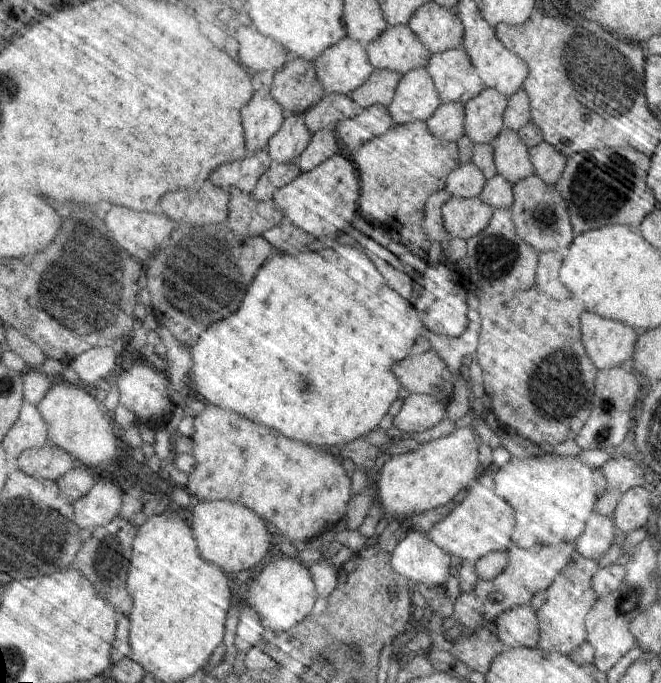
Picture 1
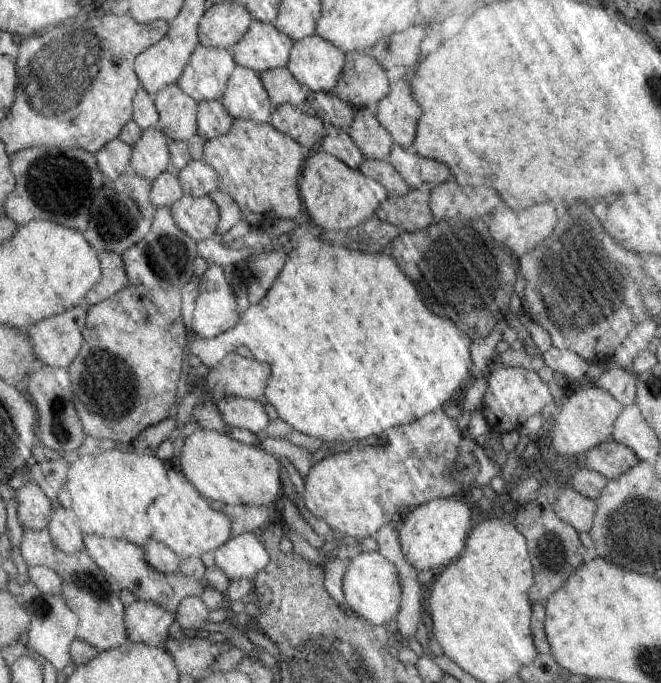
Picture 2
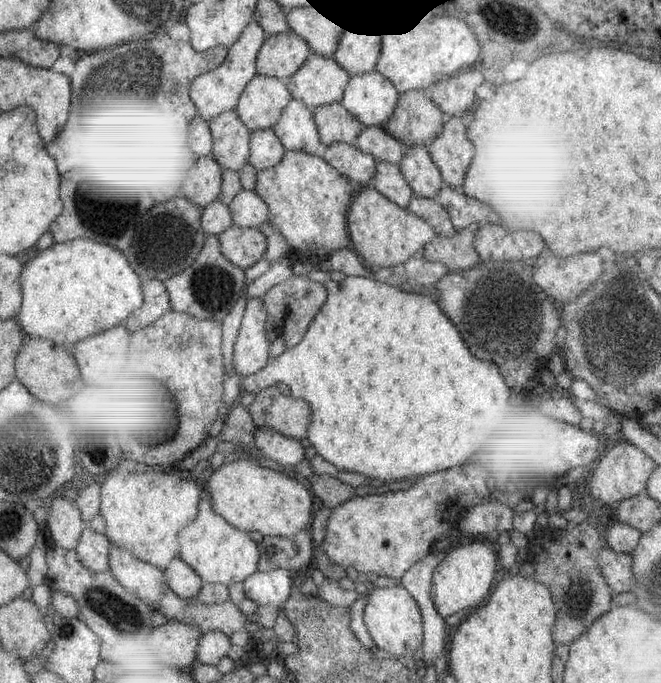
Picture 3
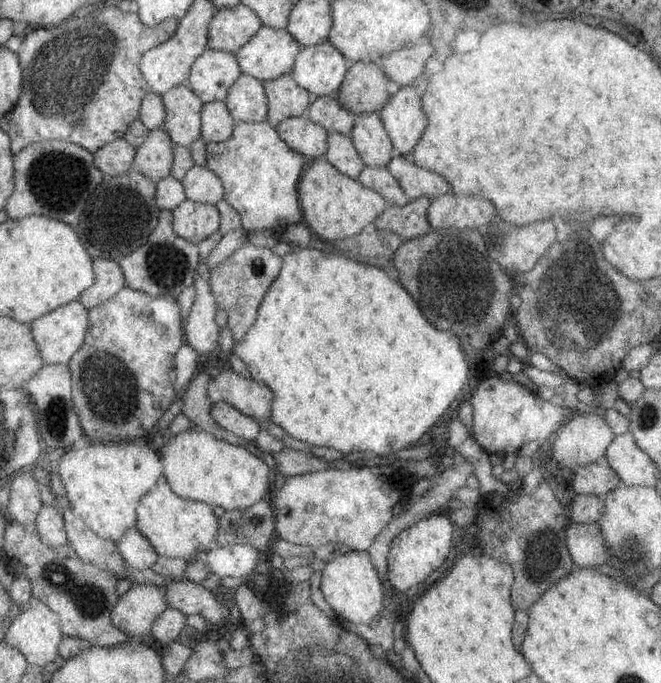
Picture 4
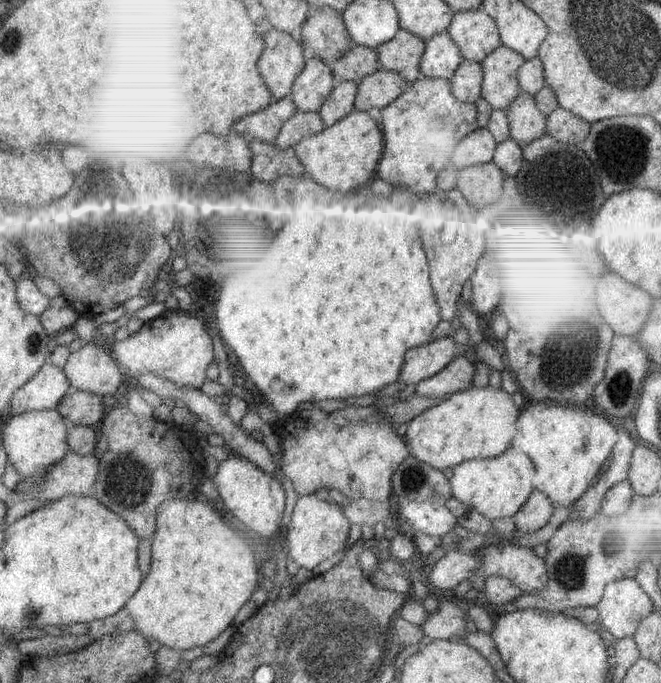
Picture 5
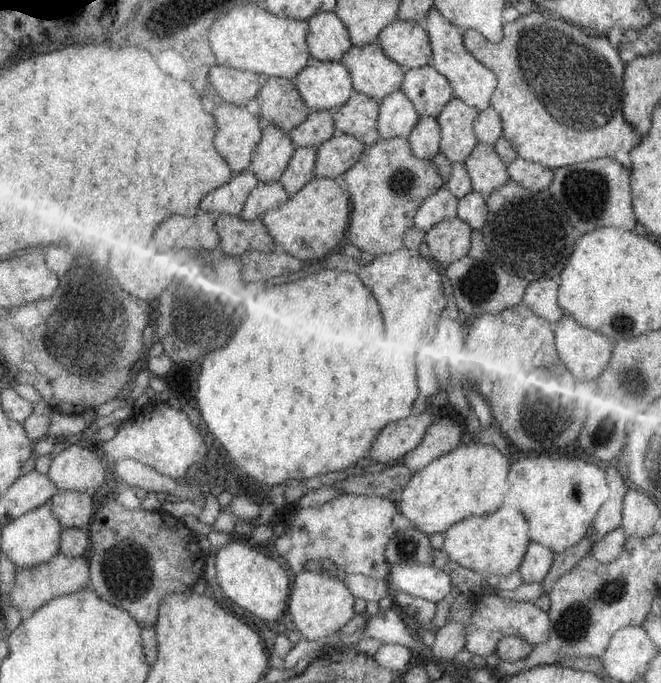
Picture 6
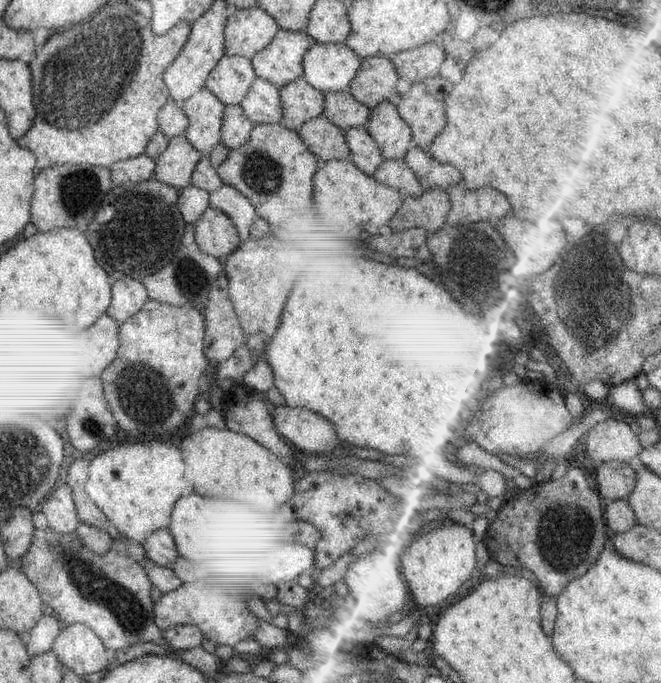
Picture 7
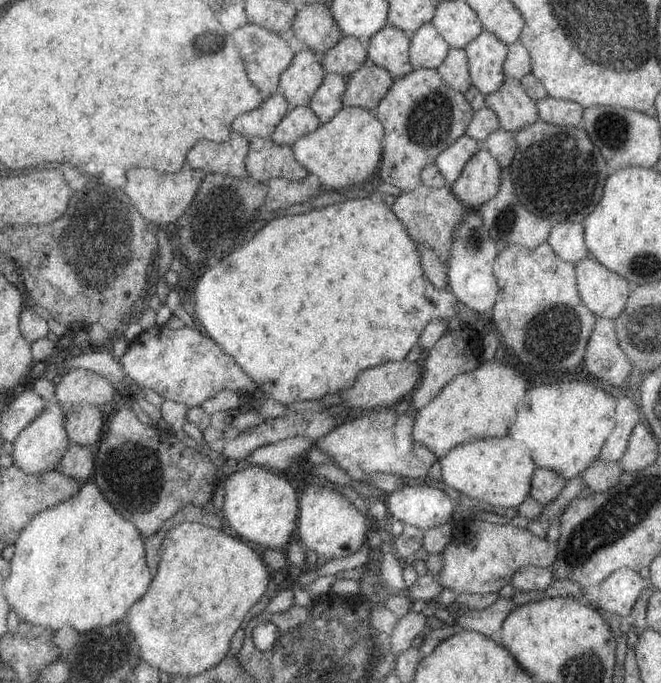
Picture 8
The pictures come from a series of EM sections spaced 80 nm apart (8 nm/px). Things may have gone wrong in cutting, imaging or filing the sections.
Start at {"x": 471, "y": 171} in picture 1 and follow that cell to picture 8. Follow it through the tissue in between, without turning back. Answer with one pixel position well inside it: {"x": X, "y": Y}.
{"x": 449, "y": 162}

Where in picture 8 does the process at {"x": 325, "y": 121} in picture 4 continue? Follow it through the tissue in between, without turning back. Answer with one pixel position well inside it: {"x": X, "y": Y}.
{"x": 350, "y": 55}

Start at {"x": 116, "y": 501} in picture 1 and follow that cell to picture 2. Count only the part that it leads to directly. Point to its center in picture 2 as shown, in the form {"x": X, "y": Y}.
{"x": 577, "y": 510}

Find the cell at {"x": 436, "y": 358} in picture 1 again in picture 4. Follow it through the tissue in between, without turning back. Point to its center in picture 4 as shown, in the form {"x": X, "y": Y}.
{"x": 253, "y": 398}

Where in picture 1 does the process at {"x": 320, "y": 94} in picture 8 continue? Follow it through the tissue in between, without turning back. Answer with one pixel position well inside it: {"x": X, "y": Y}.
{"x": 322, "y": 146}

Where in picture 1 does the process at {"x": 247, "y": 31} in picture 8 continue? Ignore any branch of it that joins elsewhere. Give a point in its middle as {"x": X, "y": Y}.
{"x": 262, "y": 118}

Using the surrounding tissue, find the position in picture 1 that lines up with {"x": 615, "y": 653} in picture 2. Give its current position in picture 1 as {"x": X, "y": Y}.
{"x": 45, "y": 653}

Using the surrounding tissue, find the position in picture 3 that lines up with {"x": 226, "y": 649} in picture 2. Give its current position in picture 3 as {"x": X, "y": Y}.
{"x": 246, "y": 682}

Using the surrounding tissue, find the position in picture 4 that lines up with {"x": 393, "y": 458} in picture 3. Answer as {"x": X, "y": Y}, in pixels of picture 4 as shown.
{"x": 349, "y": 432}

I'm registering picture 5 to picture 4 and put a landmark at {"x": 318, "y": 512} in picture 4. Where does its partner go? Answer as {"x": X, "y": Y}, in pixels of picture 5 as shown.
{"x": 354, "y": 465}

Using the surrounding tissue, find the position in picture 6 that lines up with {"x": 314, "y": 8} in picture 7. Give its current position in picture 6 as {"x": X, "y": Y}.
{"x": 337, "y": 21}

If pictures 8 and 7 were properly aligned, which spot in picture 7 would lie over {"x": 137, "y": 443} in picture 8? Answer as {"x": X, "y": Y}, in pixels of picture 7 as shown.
{"x": 560, "y": 497}

